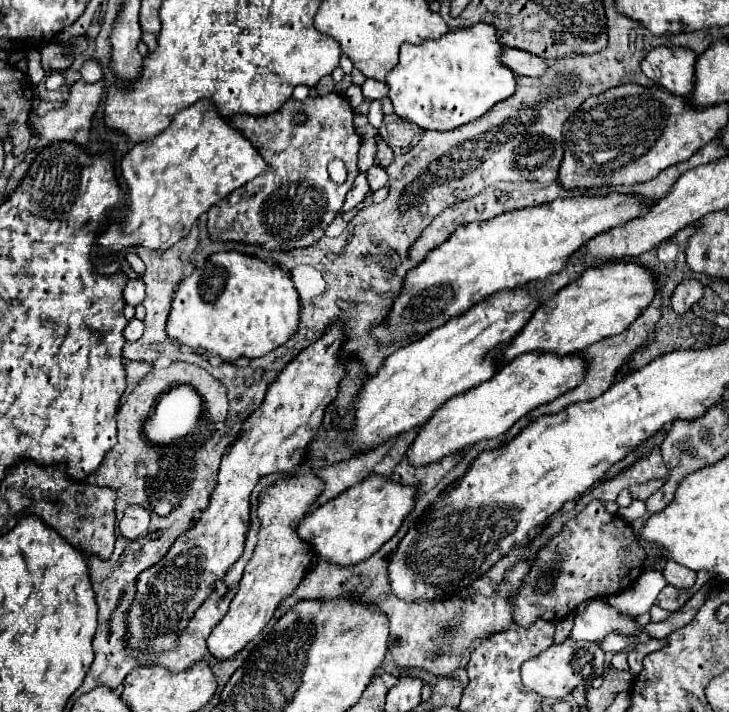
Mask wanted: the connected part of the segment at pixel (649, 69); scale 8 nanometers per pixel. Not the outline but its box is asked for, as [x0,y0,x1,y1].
[641,47,697,97]

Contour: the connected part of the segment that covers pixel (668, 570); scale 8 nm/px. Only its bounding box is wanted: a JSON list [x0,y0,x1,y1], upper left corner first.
[663,563,697,589]

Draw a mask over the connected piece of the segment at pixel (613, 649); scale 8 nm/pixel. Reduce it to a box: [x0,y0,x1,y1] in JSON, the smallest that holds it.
[601,633,635,653]

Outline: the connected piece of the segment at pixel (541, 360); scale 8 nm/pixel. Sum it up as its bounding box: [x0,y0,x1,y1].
[407,353,585,467]

